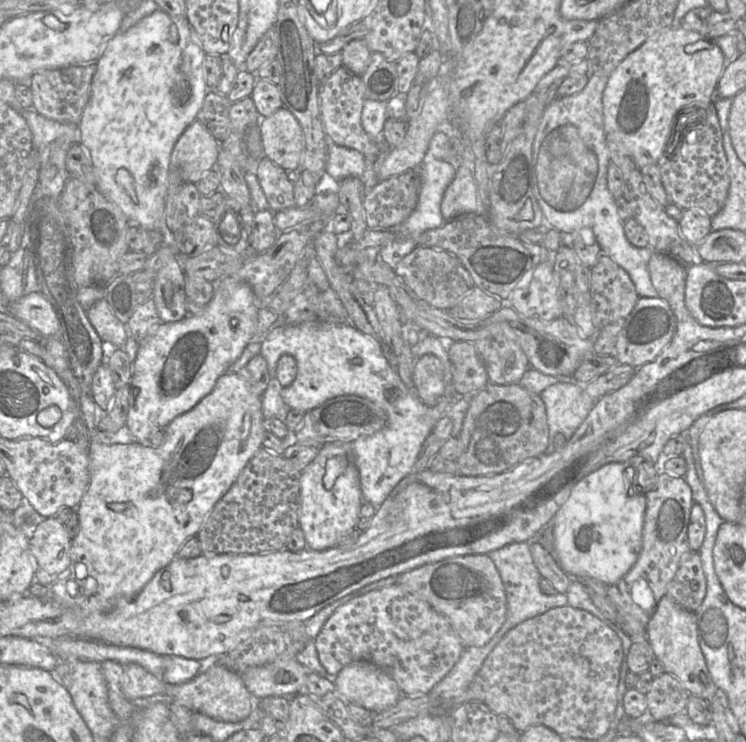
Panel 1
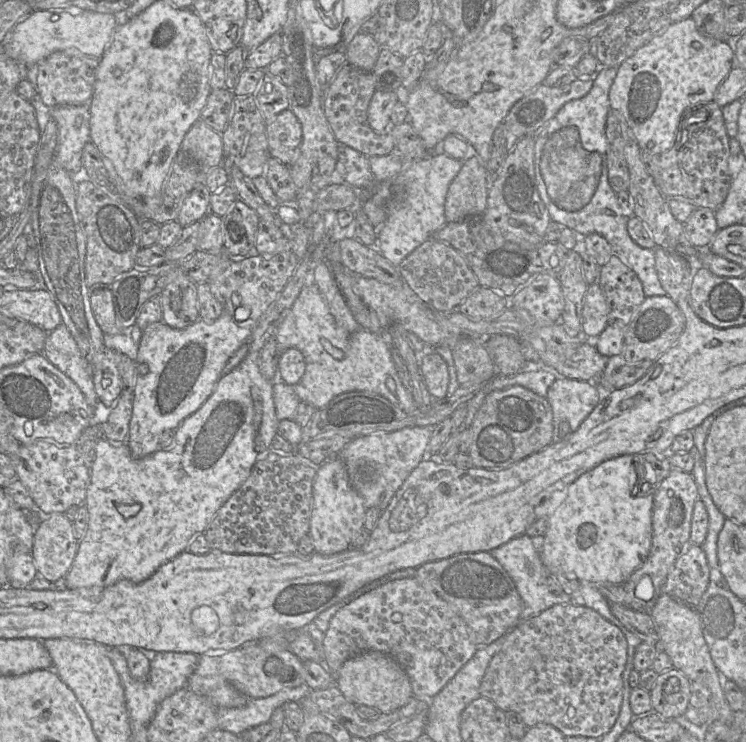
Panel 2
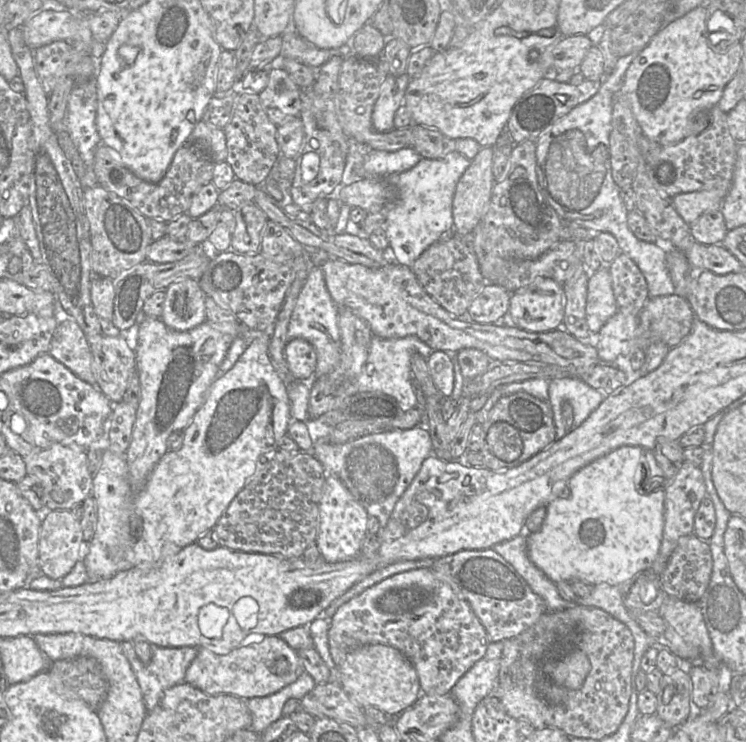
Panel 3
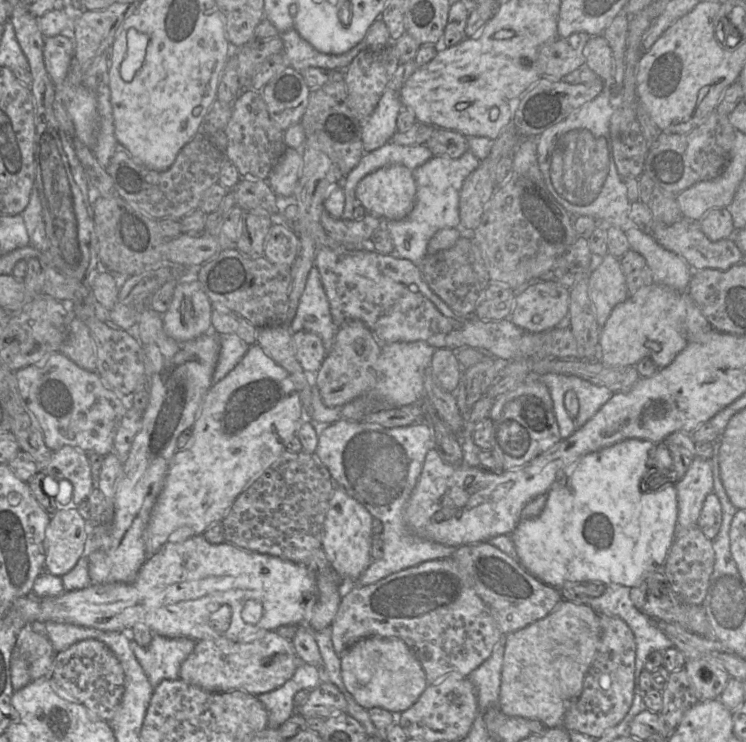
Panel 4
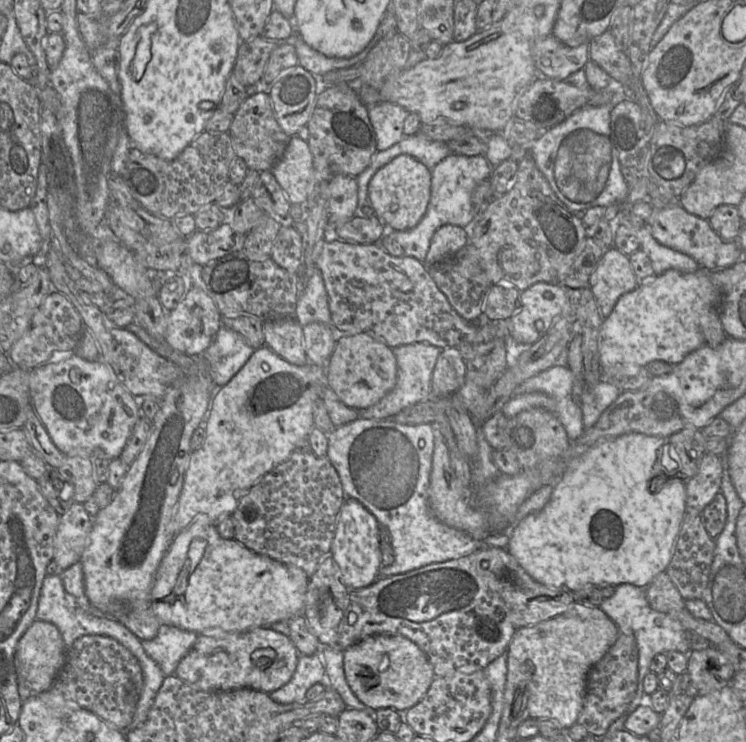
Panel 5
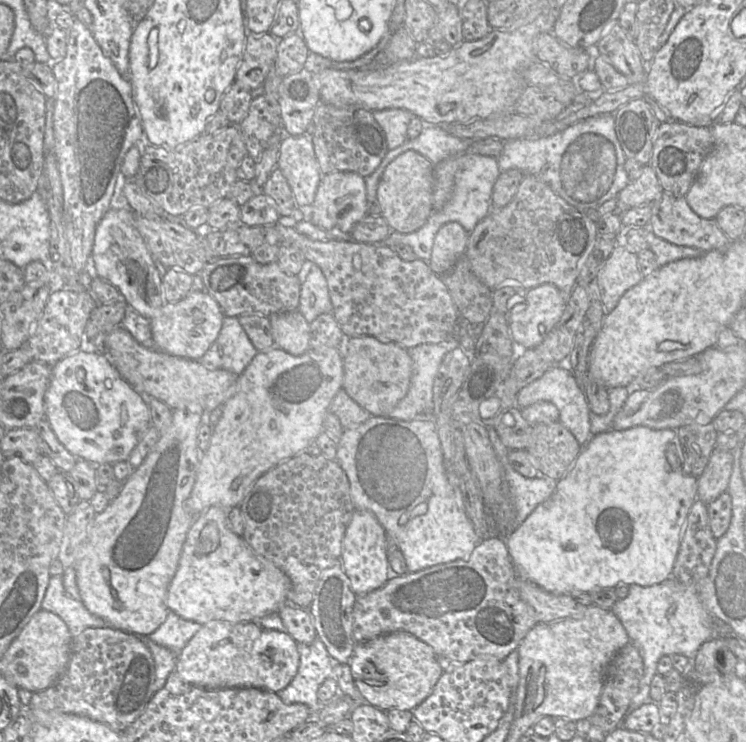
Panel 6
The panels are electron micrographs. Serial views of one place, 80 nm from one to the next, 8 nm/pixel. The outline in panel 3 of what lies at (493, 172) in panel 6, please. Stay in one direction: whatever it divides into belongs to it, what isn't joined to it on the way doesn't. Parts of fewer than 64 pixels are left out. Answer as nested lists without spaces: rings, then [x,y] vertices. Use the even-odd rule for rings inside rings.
[[[349,139],[348,152],[346,156],[346,163],[344,169],[344,176],[360,176],[363,178],[379,178],[391,185],[394,189],[393,199],[387,203],[384,209],[381,209],[379,213],[384,215],[384,221],[382,228],[384,229],[387,239],[389,241],[389,253],[391,260],[394,262],[411,267],[415,260],[433,243],[443,239],[447,234],[450,234],[453,229],[453,214],[452,214],[452,202],[457,183],[466,169],[469,167],[471,160],[453,151],[448,153],[442,158],[429,159],[422,158],[414,167],[408,171],[396,173],[385,177],[373,177],[363,173],[363,159],[364,155],[371,150],[364,150],[359,146],[358,141],[355,139]]]

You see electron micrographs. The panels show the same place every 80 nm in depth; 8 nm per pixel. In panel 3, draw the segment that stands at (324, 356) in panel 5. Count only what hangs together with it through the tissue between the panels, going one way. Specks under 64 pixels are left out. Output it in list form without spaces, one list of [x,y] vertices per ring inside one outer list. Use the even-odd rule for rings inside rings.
[[[301,338],[288,341],[284,348],[284,358],[293,380],[304,381],[314,375],[317,356],[308,341]]]

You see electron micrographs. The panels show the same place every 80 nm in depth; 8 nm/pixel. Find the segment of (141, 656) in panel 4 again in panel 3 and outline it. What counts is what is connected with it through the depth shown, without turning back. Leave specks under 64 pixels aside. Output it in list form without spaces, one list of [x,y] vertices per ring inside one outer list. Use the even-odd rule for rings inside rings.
[[[132,641],[123,642],[121,646],[139,684],[146,714],[154,709],[165,690],[185,682],[186,670],[198,653],[198,648],[191,646],[152,645],[151,660],[143,664],[135,654]]]

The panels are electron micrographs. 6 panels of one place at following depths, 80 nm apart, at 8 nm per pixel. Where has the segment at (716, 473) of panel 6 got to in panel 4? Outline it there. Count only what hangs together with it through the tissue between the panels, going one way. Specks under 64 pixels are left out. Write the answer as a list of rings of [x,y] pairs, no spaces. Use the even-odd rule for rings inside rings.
[[[695,457],[684,477],[675,485],[678,516],[675,537],[680,530],[696,525],[706,497],[713,492],[710,459]]]

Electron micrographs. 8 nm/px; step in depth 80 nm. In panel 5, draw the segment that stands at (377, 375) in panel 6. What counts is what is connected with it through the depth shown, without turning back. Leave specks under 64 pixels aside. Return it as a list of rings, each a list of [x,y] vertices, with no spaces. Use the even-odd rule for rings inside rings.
[[[366,333],[337,335],[335,348],[325,367],[328,386],[345,405],[355,410],[375,405],[397,382],[397,361],[392,348]]]

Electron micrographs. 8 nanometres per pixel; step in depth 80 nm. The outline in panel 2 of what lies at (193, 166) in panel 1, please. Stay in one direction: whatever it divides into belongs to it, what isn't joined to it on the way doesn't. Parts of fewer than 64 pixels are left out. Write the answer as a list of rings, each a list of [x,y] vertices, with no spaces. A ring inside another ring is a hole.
[[[200,119],[185,134],[180,151],[195,158],[208,171],[224,162],[222,134]]]

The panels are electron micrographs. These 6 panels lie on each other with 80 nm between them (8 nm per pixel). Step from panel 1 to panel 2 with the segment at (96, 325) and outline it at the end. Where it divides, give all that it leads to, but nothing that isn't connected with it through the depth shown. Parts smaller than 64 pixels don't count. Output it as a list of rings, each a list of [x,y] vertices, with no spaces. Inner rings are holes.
[[[97,286],[90,293],[90,304],[95,320],[104,335],[117,335],[123,329],[117,323],[113,295],[109,287]]]

